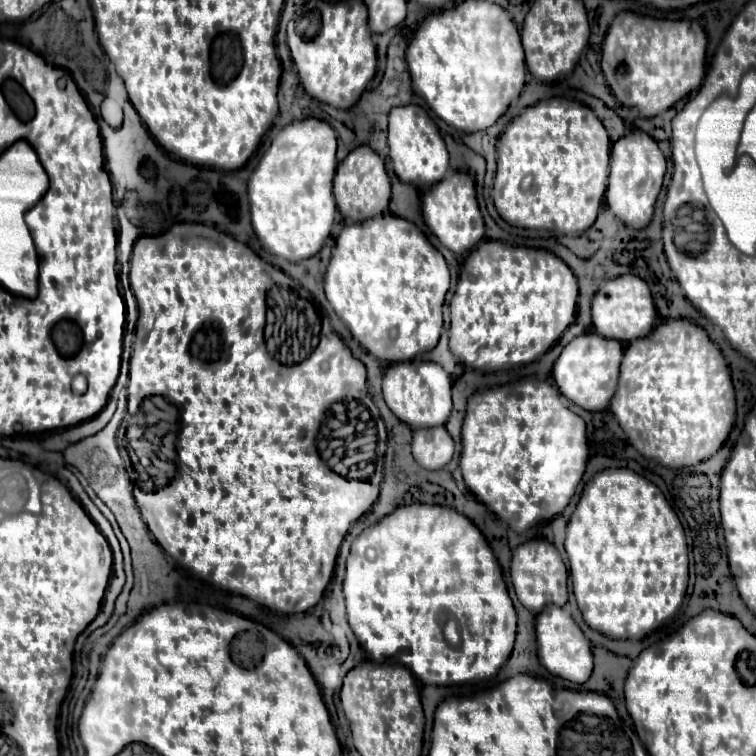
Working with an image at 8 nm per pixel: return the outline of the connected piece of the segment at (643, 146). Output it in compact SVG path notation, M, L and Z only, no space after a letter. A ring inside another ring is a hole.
M634 129L620 137L612 145L610 153L610 179L606 191L606 205L630 227L646 227L654 215L654 203L658 199L662 179L666 173L666 159L658 143L644 131Z

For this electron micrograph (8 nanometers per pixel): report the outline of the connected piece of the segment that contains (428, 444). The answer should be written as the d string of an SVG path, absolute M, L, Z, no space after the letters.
M446 427L416 429L412 441L412 455L424 469L442 469L454 453L454 441Z

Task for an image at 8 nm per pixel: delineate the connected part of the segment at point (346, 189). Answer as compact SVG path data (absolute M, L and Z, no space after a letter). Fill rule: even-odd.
M360 145L354 151L350 151L348 157L336 169L334 197L336 197L336 205L338 205L344 221L348 221L348 223L358 223L360 219L370 219L372 215L378 215L384 209L388 209L390 191L392 191L392 185L386 175L384 161L370 145Z

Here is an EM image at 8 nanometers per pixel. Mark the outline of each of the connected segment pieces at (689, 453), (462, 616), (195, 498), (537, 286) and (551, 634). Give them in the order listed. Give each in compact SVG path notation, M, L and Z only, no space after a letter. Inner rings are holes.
M666 319L646 337L640 337L626 347L610 409L624 429L628 441L644 457L654 459L664 467L680 469L710 459L722 447L734 423L736 399L724 357L710 341L706 331L688 319Z
M402 505L396 511L392 511L390 515L386 515L382 521L366 527L354 541L352 541L352 549L348 555L348 567L346 567L346 577L344 577L344 595L346 595L346 611L348 611L348 623L354 631L354 635L358 637L360 645L378 661L378 663L388 663L394 657L394 663L402 663L406 665L414 677L423 685L452 685L452 683L466 683L466 681L482 681L482 679L490 679L494 677L500 667L508 661L510 653L514 648L516 638L516 611L512 605L512 599L508 595L506 583L502 579L502 571L500 565L490 549L490 545L486 543L484 535L478 531L476 525L472 525L470 519L466 519L464 515L448 509L448 507L440 507L440 505ZM448 613L450 617L454 617L460 625L460 631L464 631L464 635L470 633L470 637L462 637L458 647L452 647L442 633L442 615Z
M178 223L178 225L176 225L176 227L172 227L172 229L170 229L170 231L166 231L166 233L164 233L164 235L158 235L158 237L140 237L140 239L138 239L138 241L136 241L136 245L134 245L134 251L132 251L132 253L130 253L130 259L128 259L128 263L126 263L126 264L128 264L128 265L129 265L129 282L130 282L130 286L131 286L131 289L132 289L132 291L133 291L133 294L134 294L134 296L135 296L135 298L136 298L136 301L137 301L137 305L138 305L138 312L139 312L139 315L138 315L138 320L137 320L137 323L136 323L136 332L135 332L135 335L136 335L136 339L135 339L135 341L134 341L134 344L133 344L133 347L132 347L132 354L131 354L131 358L130 358L130 362L129 362L129 374L128 374L128 384L127 384L127 386L128 386L128 387L126 387L126 388L124 388L124 390L122 390L122 391L121 391L121 393L120 393L120 411L122 411L122 413L124 413L124 417L122 417L122 421L120 421L120 457L122 457L122 461L124 461L124 467L126 467L126 471L128 471L128 477L130 477L130 481L132 481L132 495L134 495L134 499L136 499L136 507L140 507L140 511L144 511L144 521L146 521L146 525L148 525L148 529L150 529L150 533L152 533L152 535L154 535L154 539L156 539L156 541L158 541L158 543L160 543L160 547L162 547L162 549L164 549L164 551L166 551L166 553L168 553L168 555L170 555L170 557L172 557L172 559L174 559L174 561L176 561L176 563L178 563L178 565L182 565L182 567L186 567L186 569L190 569L190 571L192 571L192 573L196 573L196 575L198 575L198 577L202 577L202 579L208 579L208 581L212 581L212 583L214 583L214 585L218 585L218 587L222 587L222 589L228 589L228 591L234 591L234 593L240 593L240 595L244 595L244 597L248 597L248 599L252 599L252 601L256 601L256 603L260 603L260 605L264 605L264 607L268 607L268 609L272 609L272 611L280 611L280 613L281 613L281 614L287 614L287 615L292 615L292 614L297 614L297 613L302 613L302 611L308 611L308 609L310 609L310 607L314 607L314 605L316 605L316 603L318 603L318 601L320 601L320 597L322 597L322 593L324 593L324 589L326 589L326 585L328 585L328 583L330 583L330 579L332 579L332 573L334 573L334 565L336 565L336 557L338 557L338 549L340 549L340 543L342 543L342 541L344 541L344 535L346 535L346 531L348 531L348 527L350 527L350 523L352 523L352 521L356 521L356 519L358 519L358 517L360 517L360 515L362 515L362 513L366 513L366 511L368 511L368 509L370 509L370 507L372 507L372 503L374 503L374 501L376 501L376 497L378 497L378 491L380 491L380 487L378 487L378 481L364 481L364 479L346 479L346 477L340 477L340 475L338 475L338 473L334 473L334 471L332 471L332 469L330 469L330 467L328 467L328 465L326 465L326 463L324 463L324 461L322 461L322 457L320 457L320 455L318 455L318 453L320 453L320 449L322 449L322 445L324 445L324 447L326 447L326 443L328 443L328 439L326 439L326 437L330 437L330 439L332 439L332 437L346 437L346 435L352 435L352 433L356 433L356 431L358 431L358 429L356 429L356 425L358 425L358 423L354 423L354 425L350 425L350 423L352 423L352 421L350 421L350 413L360 413L360 411L358 411L358 409L356 409L356 407L358 407L358 405L362 405L362 403L358 403L358 401L362 401L362 399L364 399L364 397L366 397L366 395L368 395L368 387L366 387L366 367L364 367L364 363L360 363L360 361L358 361L358 359L356 359L356 357L354 357L354 355L352 355L352 353L350 353L350 349L348 349L348 347L346 347L346 345L344 345L344 343L342 343L342 339L340 339L340 337L338 337L338 335L336 335L336 333L334 333L334 329L332 329L332 325L330 325L330 320L329 320L329 318L328 318L328 315L326 315L326 313L320 313L320 311L316 311L316 309L318 309L318 307L316 307L316 305L314 305L314 309L312 309L312 311L304 311L304 309L302 309L302 323L296 323L296 327L298 327L298 329L302 329L302 331L300 331L300 333L304 333L304 359L302 359L302 361L300 361L300 363L292 363L292 365L282 365L282 363L278 363L278 361L276 361L276 359L272 359L272 357L270 357L270 355L268 355L268 349L266 349L266 343L264 343L264 325L266 325L266 293L268 293L268 289L270 289L270 287L272 287L272 285L270 285L270 273L268 273L268 263L264 263L264 261L262 261L262 259L260 259L260 257L258 257L258 255L256 255L256 253L254 253L254 251L252 251L252 249L250 249L250 247L248 247L248 245L246 245L246 243L240 243L240 241L236 241L236 239L234 239L234 237L230 237L230 235L228 235L228 233L224 233L224 231L218 231L218 229L214 229L214 227L208 227L208 225L198 225L198 223ZM128 395L132 395L132 399L144 399L144 395L160 395L160 397L162 397L162 399L164 399L164 401L166 401L166 403L172 403L172 407L176 407L176 411L180 411L180 415L176 415L176 451L172 451L172 455L176 455L176 475L170 475L170 477L166 477L166 479L164 479L164 485L162 485L162 487L160 487L160 489L154 489L154 487L152 487L152 491L146 491L146 489L140 489L140 487L138 487L138 486L137 486L137 485L136 485L136 484L135 484L135 483L134 483L134 481L133 481L133 480L132 480L132 478L134 478L134 475L136 475L136 474L134 474L134 473L135 473L135 470L134 470L134 468L133 468L133 463L132 463L132 462L131 462L131 460L130 460L130 457L129 457L129 455L128 455L128 452L127 452L127 450L126 450L126 448L125 448L125 444L126 444L126 440L125 440L125 434L126 434L126 431L127 431L127 427L126 427L126 426L128 426L128 424L129 424L129 423L128 423L128 421L126 421L126 416L128 416Z
M482 241L466 257L456 293L450 301L450 351L464 365L482 371L496 371L520 363L532 363L560 339L560 335L570 323L574 323L576 297L578 283L570 267L552 251L514 247L502 241Z
M558 605L544 607L544 611L536 617L536 637L538 637L540 663L552 675L568 679L572 683L584 683L590 677L590 673L592 673L590 643L566 609L562 609Z

